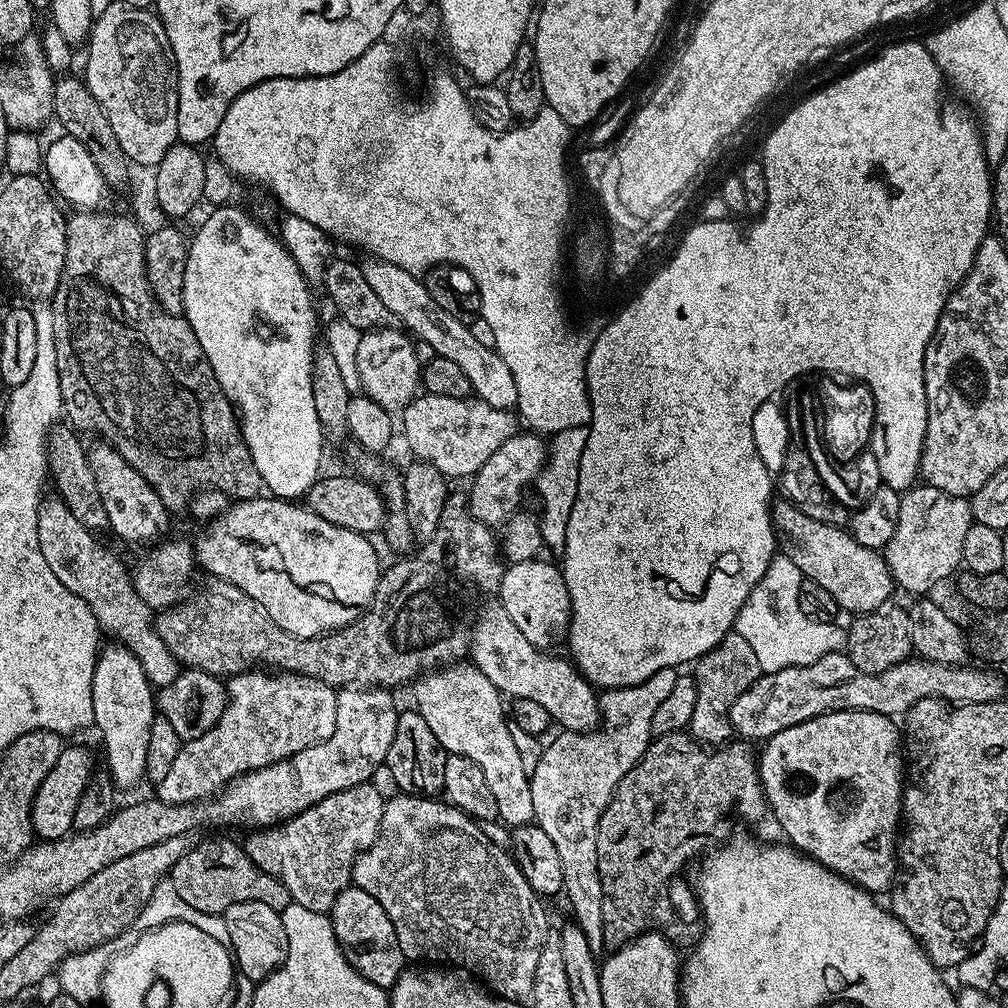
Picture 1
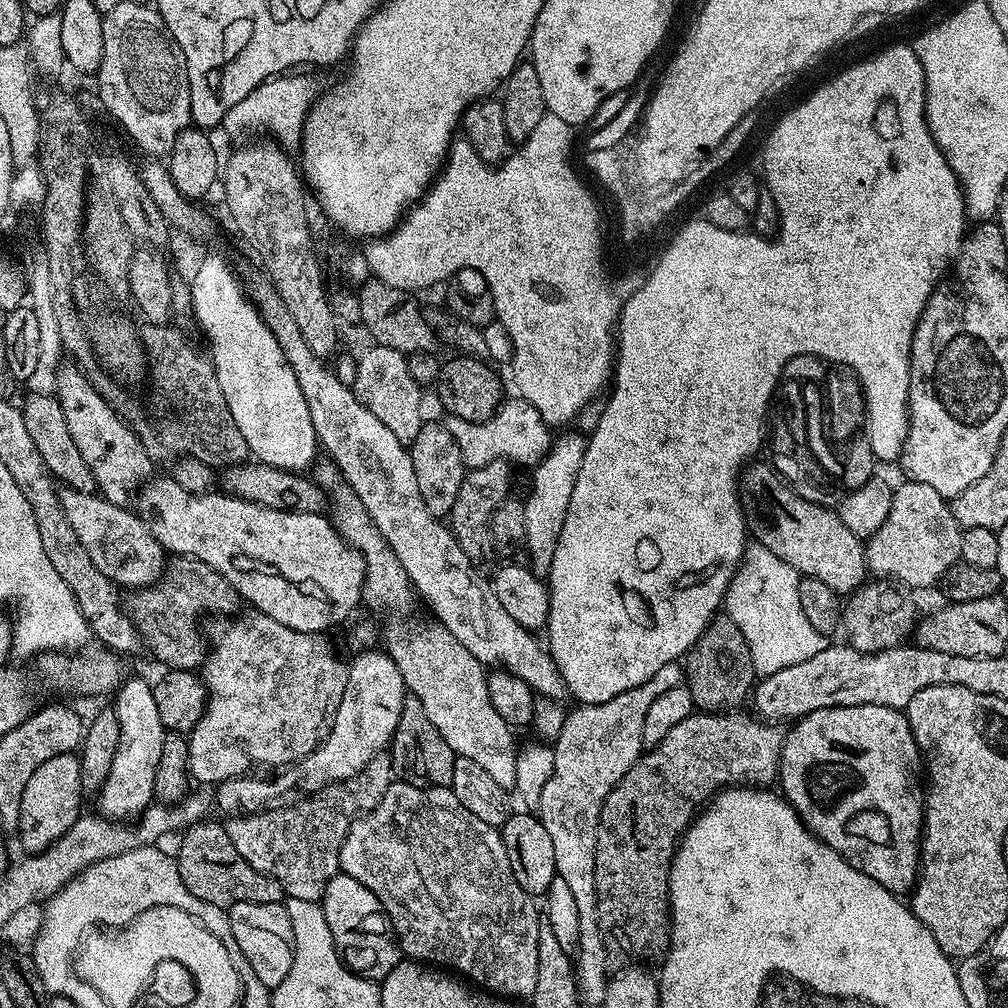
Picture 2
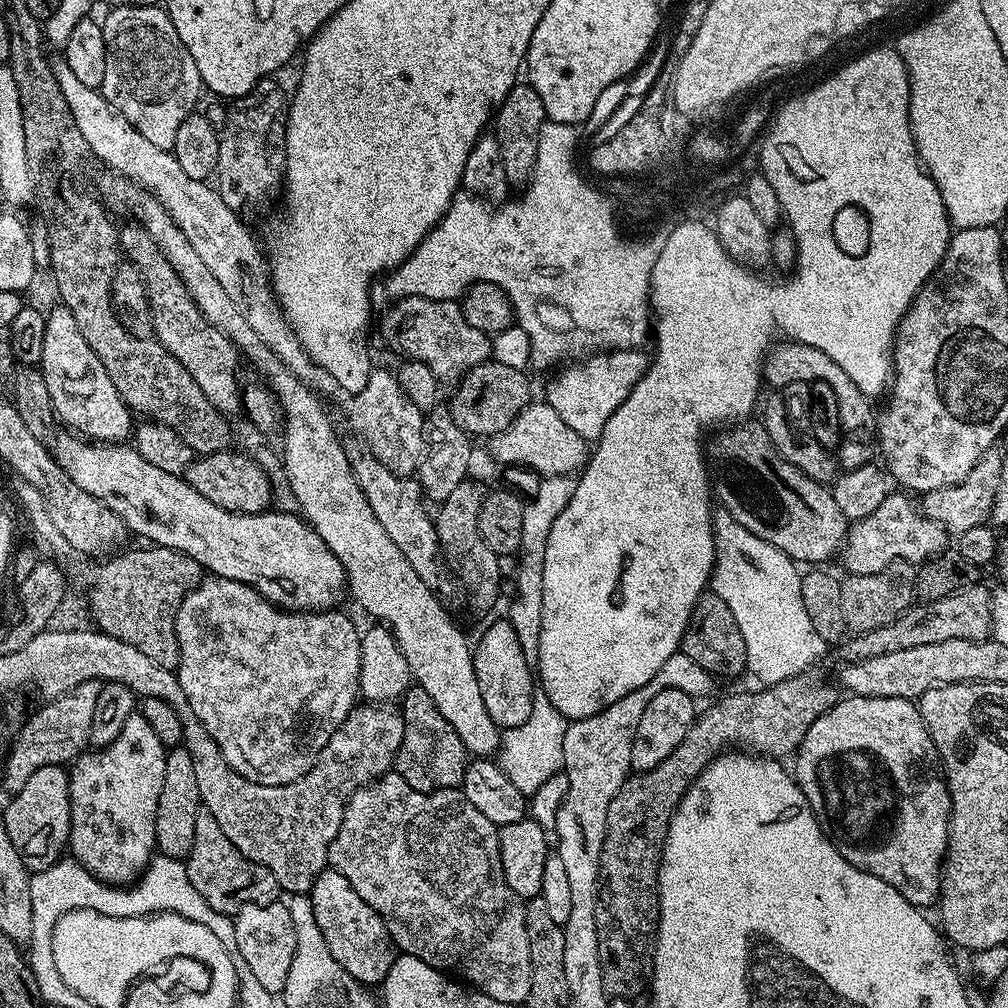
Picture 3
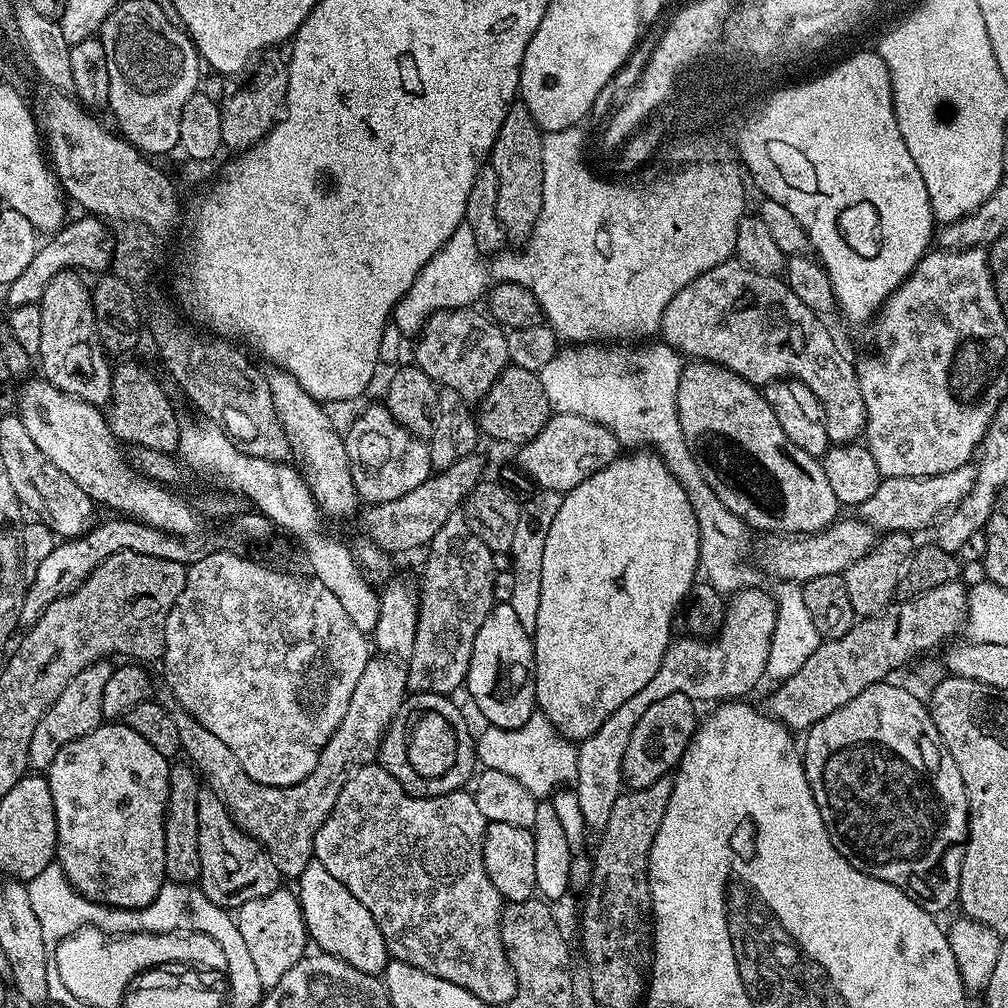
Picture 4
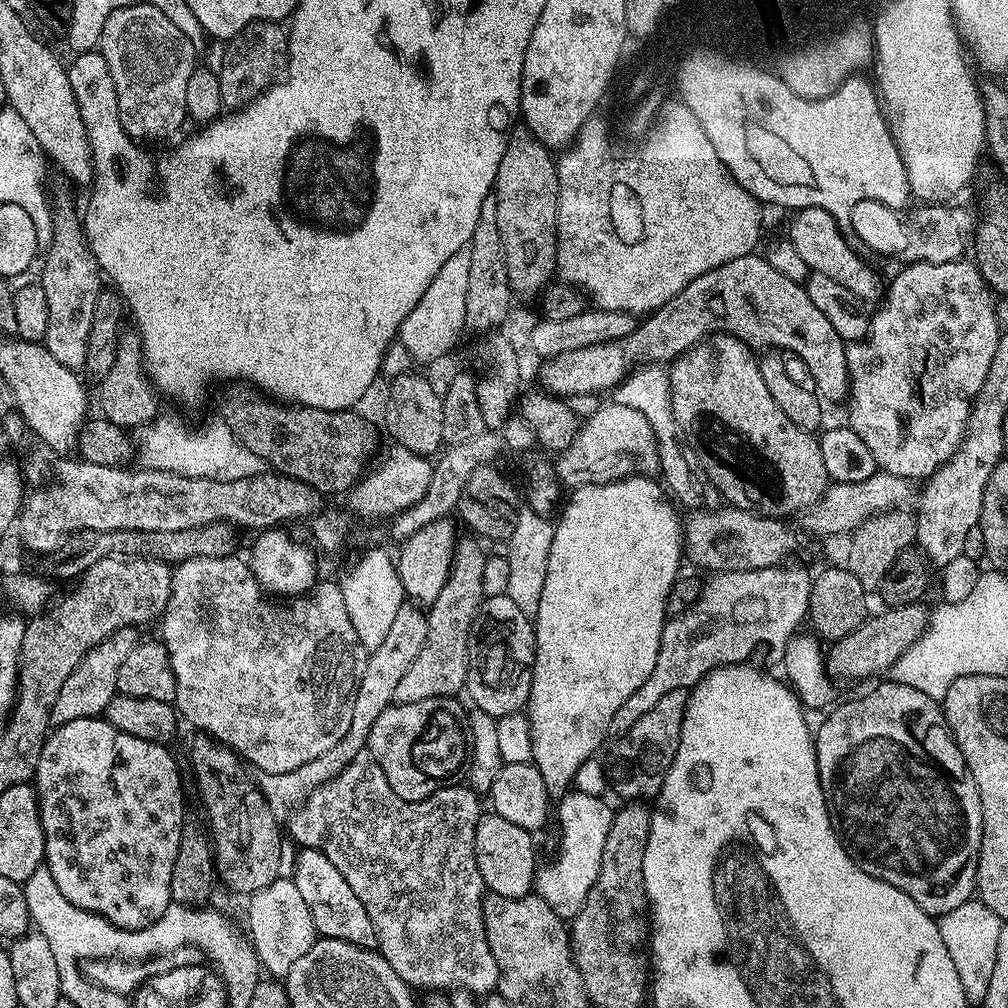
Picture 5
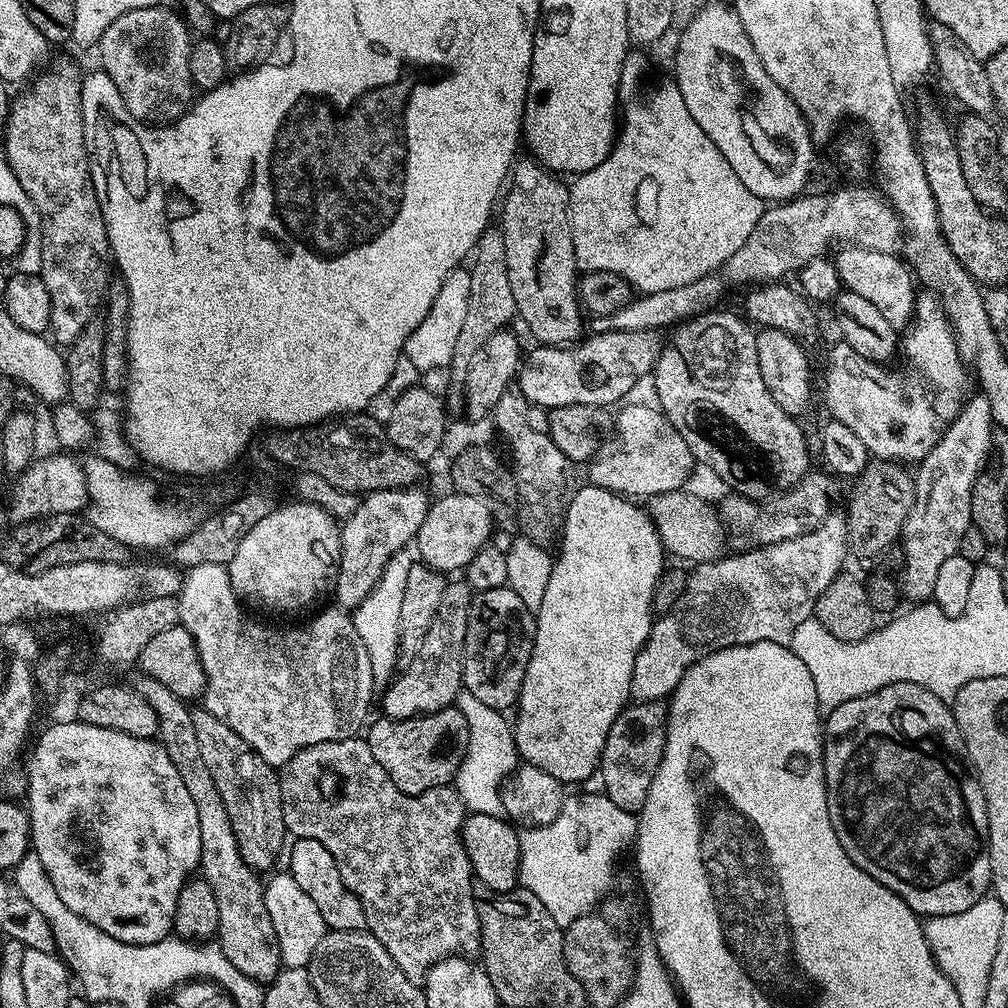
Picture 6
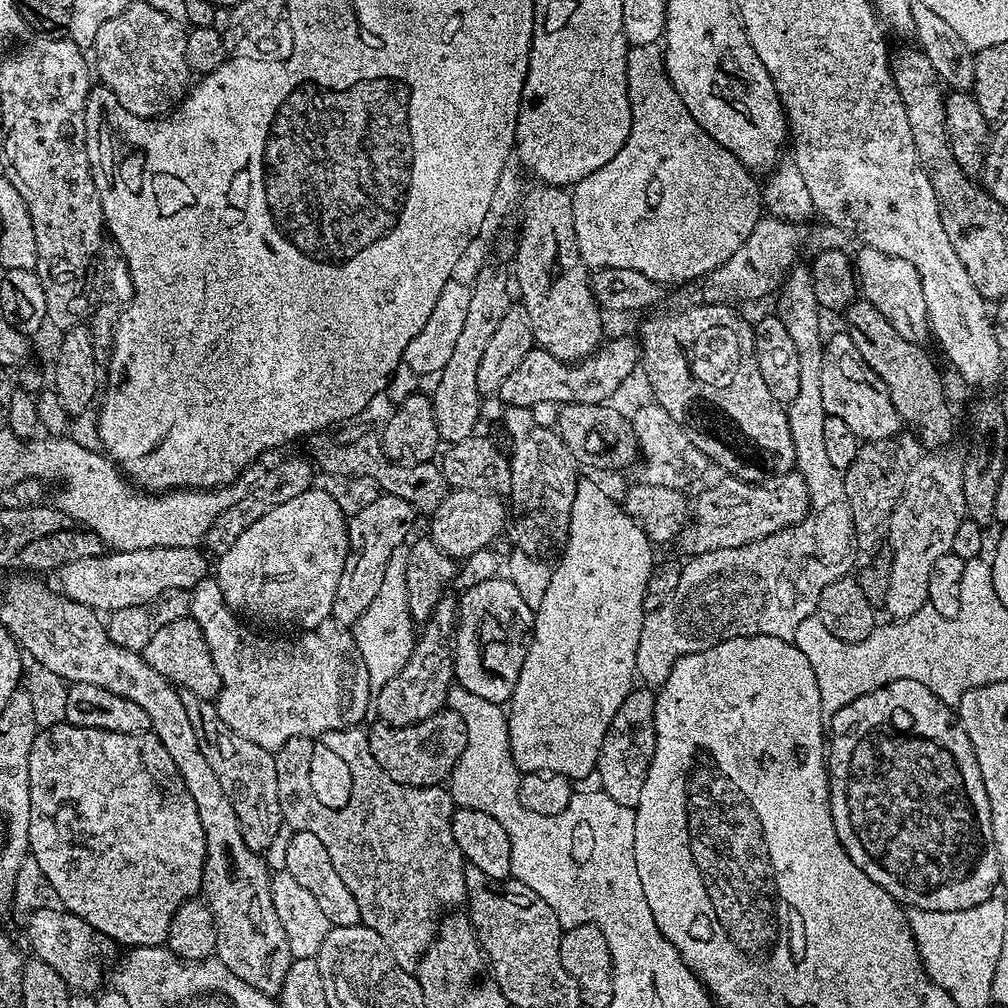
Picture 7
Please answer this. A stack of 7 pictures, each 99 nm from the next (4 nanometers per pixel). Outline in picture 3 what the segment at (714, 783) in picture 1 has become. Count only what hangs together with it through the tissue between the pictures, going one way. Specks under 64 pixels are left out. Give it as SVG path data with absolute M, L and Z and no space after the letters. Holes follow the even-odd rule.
M801 674L791 676L788 680L783 680L777 684L769 684L761 687L761 692L736 692L733 696L724 696L717 704L712 704L708 709L699 713L698 719L692 728L686 734L686 738L675 750L670 754L670 758L662 758L662 762L658 762L658 766L654 766L645 772L637 772L629 775L614 799L610 802L610 810L606 810L606 834L602 842L602 854L600 855L600 897L598 898L598 906L596 907L596 925L598 926L598 958L602 962L602 982L604 989L608 991L609 997L615 998L619 992L636 992L636 988L640 988L640 984L644 984L644 976L648 976L648 960L654 960L656 953L656 931L660 925L660 883L658 882L658 874L660 873L660 855L664 849L664 835L668 832L668 824L672 821L672 815L675 814L676 808L680 804L680 800L686 794L686 790L696 780L697 774L708 765L711 760L715 760L717 756L729 750L747 750L752 754L759 754L769 758L785 758L791 757L796 749L800 747L802 738L806 738L806 730L810 730L810 726L814 726L814 722L826 710L830 710L836 704L838 693L828 684L819 684L816 680L811 680L811 675Z

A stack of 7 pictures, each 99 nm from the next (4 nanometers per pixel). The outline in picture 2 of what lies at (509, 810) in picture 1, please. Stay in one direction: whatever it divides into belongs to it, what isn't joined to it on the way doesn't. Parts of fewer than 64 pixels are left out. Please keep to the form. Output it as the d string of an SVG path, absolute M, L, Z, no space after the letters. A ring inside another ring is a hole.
M323 463L315 465L314 480L330 497L330 519L333 527L336 528L336 533L354 550L358 550L358 554L362 554L364 559L362 600L388 623L385 628L382 628L382 644L384 640L383 647L388 656L397 663L398 670L401 671L402 678L405 680L407 691L416 696L418 702L422 702L426 714L430 717L430 722L434 722L438 734L446 738L446 746L450 746L452 752L462 758L470 758L478 762L478 766L482 766L482 770L486 770L486 774L490 774L490 778L494 778L498 786L509 790L515 789L518 743L516 744L515 738L512 737L513 725L506 723L502 714L494 710L494 702L490 702L485 665L480 664L478 658L474 658L474 654L470 654L470 650L466 650L466 646L462 646L462 642L458 642L458 638L454 638L454 634L450 634L450 630L446 630L446 626L442 626L439 620L429 618L427 615L424 615L425 617L415 616L416 604L418 605L416 589L412 587L406 570L402 570L402 562L398 562L398 554L390 550L386 538L382 538L382 530L374 526L366 506L362 506L358 494L354 494L354 490L344 481L335 464Z

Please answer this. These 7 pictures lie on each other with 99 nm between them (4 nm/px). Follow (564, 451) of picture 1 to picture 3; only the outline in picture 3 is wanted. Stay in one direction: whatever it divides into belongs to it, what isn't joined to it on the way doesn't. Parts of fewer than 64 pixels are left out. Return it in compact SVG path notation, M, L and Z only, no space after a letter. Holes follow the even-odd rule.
M545 476L539 481L536 493L524 506L522 514L522 542L518 559L520 565L516 568L516 597L512 600L506 612L506 619L514 626L514 634L518 634L518 646L526 654L526 662L538 665L538 642L542 638L542 570L546 566L546 538L550 538L550 526L554 526L554 518L562 514L566 502L576 489L577 477Z

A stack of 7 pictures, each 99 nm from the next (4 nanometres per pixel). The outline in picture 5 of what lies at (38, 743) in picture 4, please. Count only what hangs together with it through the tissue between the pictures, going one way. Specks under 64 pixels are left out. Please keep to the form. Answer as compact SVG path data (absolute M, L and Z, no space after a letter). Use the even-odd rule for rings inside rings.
M121 630L114 635L108 636L101 644L94 646L74 666L70 678L62 682L62 690L58 690L58 698L52 707L52 724L59 726L66 722L74 722L78 718L100 718L110 706L110 702L118 695L116 686L118 684L118 670L122 670L122 662L126 662L126 654L134 650L138 643L135 631Z

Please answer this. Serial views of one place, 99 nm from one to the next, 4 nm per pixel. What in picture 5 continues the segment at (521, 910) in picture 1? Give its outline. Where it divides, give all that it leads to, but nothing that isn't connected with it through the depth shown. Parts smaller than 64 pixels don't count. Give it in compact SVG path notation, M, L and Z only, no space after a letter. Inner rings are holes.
M361 754L355 756L333 780L326 781L321 788L315 788L304 799L304 803L291 813L292 821L288 826L286 824L286 832L297 840L300 848L316 848L322 854L326 854L326 858L330 858L334 866L338 866L338 874L342 874L342 878L350 882L350 890L354 890L354 894L358 894L358 902L366 906L366 914L370 914L370 922L376 931L376 948L380 955L386 958L386 962L394 966L394 974L398 974L398 978L402 978L416 990L448 988L447 990L458 989L473 994L492 994L497 991L500 975L498 962L494 962L494 954L490 954L490 942L486 938L482 914L486 889L482 882L482 874L478 874L478 862L474 858L474 830L478 826L478 818L482 815L481 797L471 787L456 787L440 788L425 800L403 800L398 798L398 794L394 794L394 790L390 790L390 782L386 782L386 774L382 774L382 766L378 766L378 762L374 762L372 756Z

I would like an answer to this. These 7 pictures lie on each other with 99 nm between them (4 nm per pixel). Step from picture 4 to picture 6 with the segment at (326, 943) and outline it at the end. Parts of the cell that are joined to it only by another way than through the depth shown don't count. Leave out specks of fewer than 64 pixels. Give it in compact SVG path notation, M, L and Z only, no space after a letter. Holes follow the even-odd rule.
M314 838L293 839L287 856L287 871L291 872L294 882L298 882L298 886L302 886L302 890L306 890L306 894L310 894L312 901L317 904L324 919L325 929L334 932L358 932L367 929L368 923L366 914L362 910L362 902L358 902L356 895L344 885L342 874L334 862L330 850L326 850L326 846L322 846L322 842L318 842Z

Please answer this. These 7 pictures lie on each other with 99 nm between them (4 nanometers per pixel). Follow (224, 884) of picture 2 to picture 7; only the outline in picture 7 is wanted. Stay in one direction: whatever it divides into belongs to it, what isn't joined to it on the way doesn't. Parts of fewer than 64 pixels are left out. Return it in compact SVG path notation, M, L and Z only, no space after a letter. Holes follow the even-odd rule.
M180 692L182 706L190 718L190 726L194 726L194 735L198 738L198 750L206 762L210 762L210 770L222 782L222 790L226 790L226 798L230 798L230 806L234 806L234 814L240 823L242 838L250 850L261 854L276 840L282 829L280 799L278 798L278 770L276 757L269 749L258 746L242 734L236 734L222 722L215 703L203 700L193 692Z

